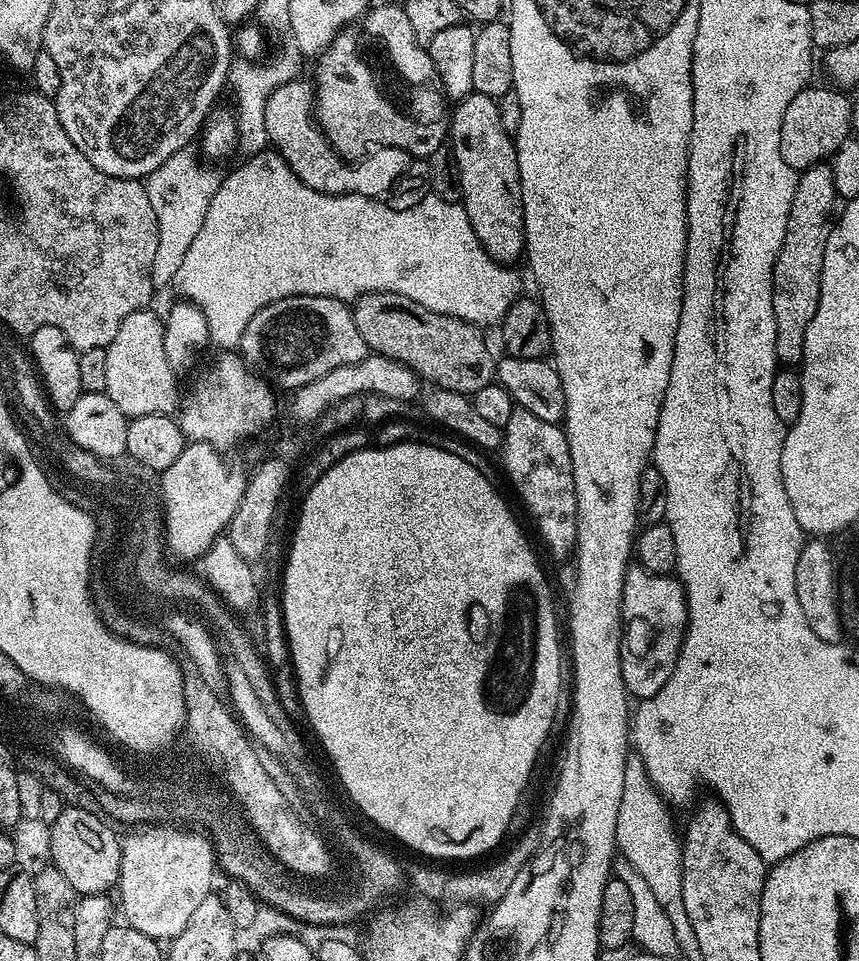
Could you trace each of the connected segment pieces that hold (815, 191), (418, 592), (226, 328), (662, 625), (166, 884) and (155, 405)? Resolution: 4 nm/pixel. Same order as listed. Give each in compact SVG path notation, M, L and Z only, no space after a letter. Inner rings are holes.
M821 162L799 173L794 202L790 202L786 238L772 271L776 359L784 366L799 365L804 359L806 326L810 326L810 318L814 318L818 310L822 258L826 254L826 238L832 233L836 203L838 197L832 181L831 163Z
M419 439L404 440L394 446L385 448L363 448L354 454L346 454L318 482L314 482L312 489L303 493L304 505L300 508L300 517L296 520L296 533L292 536L292 549L288 552L288 561L284 564L282 575L282 603L284 606L284 629L288 635L288 649L292 655L292 671L299 672L303 684L304 700L307 700L308 712L315 720L316 727L330 750L336 756L336 764L344 764L348 772L348 780L352 780L352 796L360 799L360 804L366 806L370 814L376 815L376 820L384 823L384 828L398 830L409 843L422 846L424 852L441 852L444 858L451 856L480 856L491 848L500 844L500 839L508 832L512 824L512 815L524 796L524 787L532 776L532 767L540 756L540 747L556 720L556 707L560 704L560 632L556 629L556 608L552 605L552 588L540 569L540 560L534 549L528 545L520 524L514 513L508 509L506 501L500 497L500 492L484 477L485 473L479 468L470 466L470 462L462 462L458 454L450 454L450 450L442 450L435 442L421 442Z
M274 150L251 153L245 160L248 161L238 165L229 176L225 175L221 179L214 198L210 198L210 210L206 210L206 219L198 229L190 250L186 250L186 258L182 258L182 266L178 269L174 281L174 288L181 292L180 296L200 308L206 318L208 339L213 345L216 343L220 350L232 350L239 345L240 336L246 330L250 318L254 318L254 314L258 314L262 306L291 296L329 296L335 300L355 302L367 292L393 292L411 298L412 301L418 302L418 306L426 306L426 310L434 310L438 314L447 316L457 316L458 319L465 320L468 324L485 326L484 324L499 325L510 310L512 303L521 295L520 280L516 277L515 267L500 263L480 245L470 226L470 218L466 214L463 203L444 200L433 194L422 198L418 206L410 206L410 210L394 210L383 199L372 200L371 195L340 193L334 196L314 190L306 186L306 182L302 182L298 174L294 174L294 170L290 170L287 162Z
M639 566L629 567L624 575L620 618L624 638L620 641L622 682L629 697L637 701L648 700L674 674L680 647L684 645L684 632L688 629L688 599L684 586L675 575L654 574Z
M148 826L145 832L136 832L133 836L124 836L120 845L120 879L118 881L118 908L124 911L123 923L138 930L150 938L161 942L170 942L190 922L194 910L198 910L202 898L213 891L212 883L217 879L214 874L215 852L212 841L207 835L199 836L199 831L183 832L180 826Z
M152 310L135 312L118 326L118 334L114 334L114 342L108 344L106 354L106 392L110 402L122 410L126 417L145 416L146 414L162 414L172 416L182 400L181 389L176 389L177 369L172 366L164 345L165 321L156 317Z

